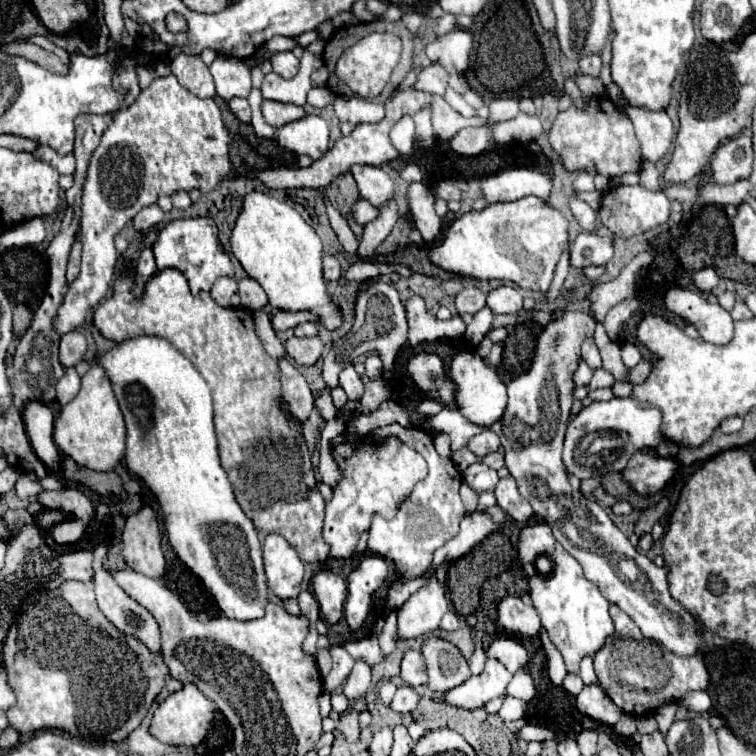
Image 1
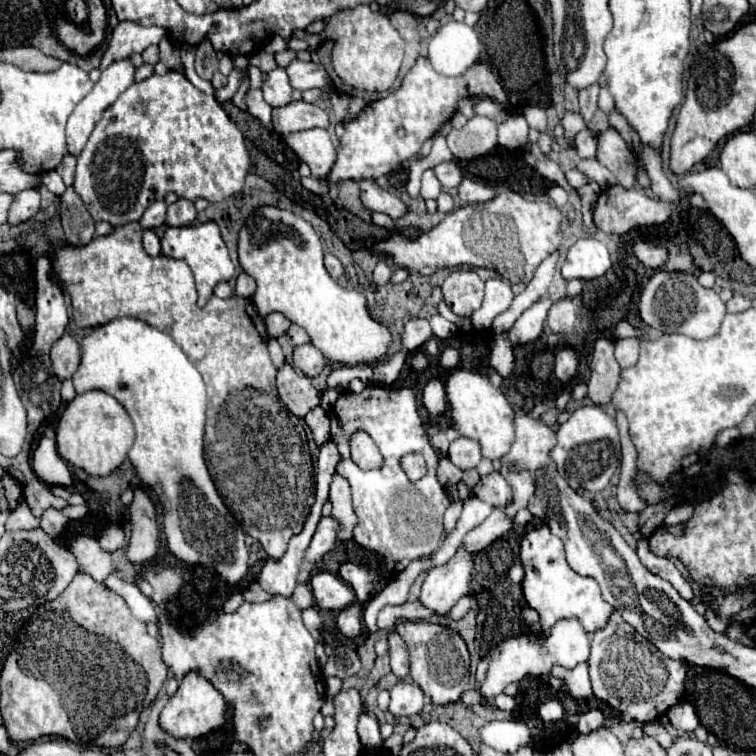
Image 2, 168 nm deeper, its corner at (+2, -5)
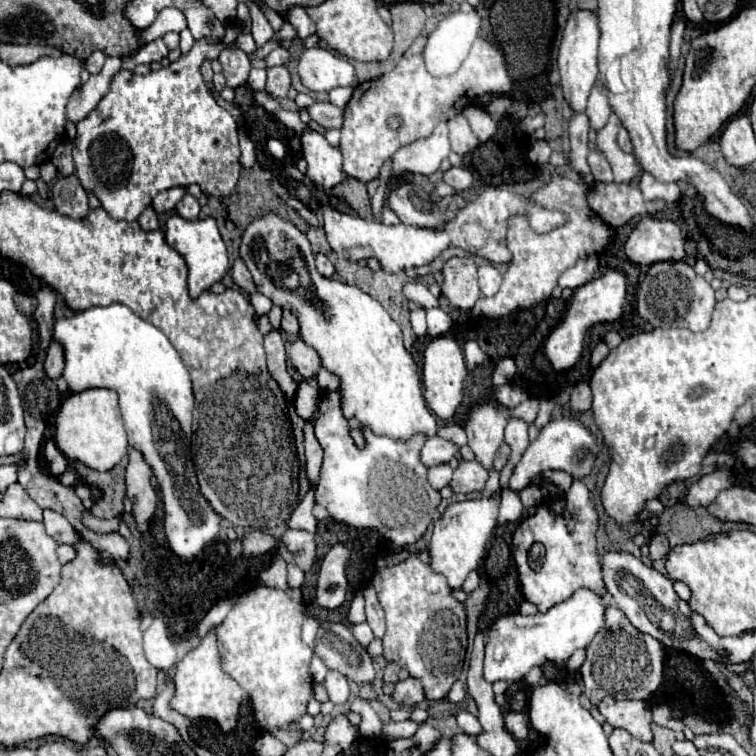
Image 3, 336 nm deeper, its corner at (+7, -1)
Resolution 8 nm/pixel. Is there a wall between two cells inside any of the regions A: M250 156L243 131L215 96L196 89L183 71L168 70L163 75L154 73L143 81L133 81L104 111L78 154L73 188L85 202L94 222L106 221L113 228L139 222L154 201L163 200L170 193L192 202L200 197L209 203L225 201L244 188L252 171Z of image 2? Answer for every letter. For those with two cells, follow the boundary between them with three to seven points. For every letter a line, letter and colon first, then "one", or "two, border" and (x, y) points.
A: one

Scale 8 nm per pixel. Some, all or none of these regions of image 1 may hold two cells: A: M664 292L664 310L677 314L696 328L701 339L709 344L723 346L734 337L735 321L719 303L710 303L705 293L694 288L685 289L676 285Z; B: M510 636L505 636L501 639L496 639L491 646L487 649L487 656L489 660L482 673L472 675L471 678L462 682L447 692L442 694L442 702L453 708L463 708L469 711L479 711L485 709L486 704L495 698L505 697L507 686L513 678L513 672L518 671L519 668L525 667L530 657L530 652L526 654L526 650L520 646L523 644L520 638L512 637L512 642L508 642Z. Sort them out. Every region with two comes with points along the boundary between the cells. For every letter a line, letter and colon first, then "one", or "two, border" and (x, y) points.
A: one
B: two, border (489, 659), (497, 659), (512, 672)

